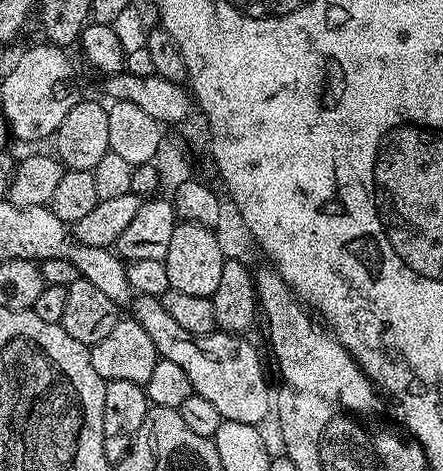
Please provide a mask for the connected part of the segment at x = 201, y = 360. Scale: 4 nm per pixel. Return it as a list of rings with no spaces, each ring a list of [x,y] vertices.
[[[139,295],[134,298],[134,303],[134,320],[145,327],[160,358],[177,363],[177,367],[185,371],[194,393],[201,395],[201,399],[209,399],[209,403],[217,407],[224,421],[262,426],[267,412],[272,412],[273,393],[272,390],[267,390],[267,385],[259,374],[259,357],[255,354],[254,347],[247,342],[246,336],[216,331],[198,337],[185,331],[185,327],[179,326],[171,318],[160,298]]]

